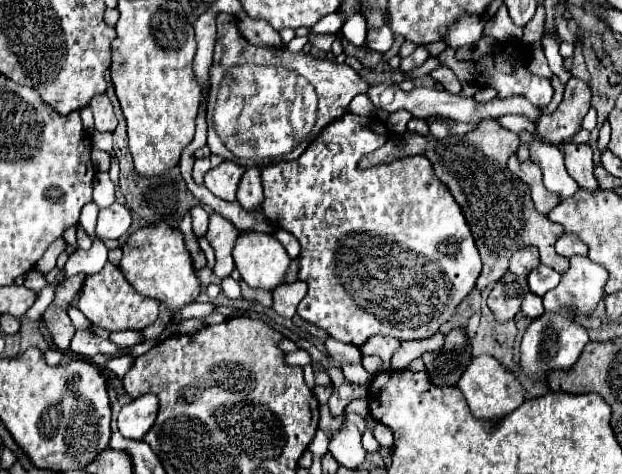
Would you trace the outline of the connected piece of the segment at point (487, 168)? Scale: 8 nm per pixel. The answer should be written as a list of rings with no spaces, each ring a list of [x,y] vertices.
[[[483,119],[477,123],[477,129],[445,139],[423,137],[419,133],[403,133],[401,139],[391,137],[383,147],[361,157],[359,169],[367,169],[379,163],[391,163],[407,155],[425,155],[433,163],[435,175],[453,193],[473,231],[475,245],[483,259],[483,271],[477,279],[477,287],[483,289],[491,283],[497,283],[507,271],[511,253],[527,245],[539,249],[543,265],[559,273],[565,273],[569,269],[569,259],[555,253],[555,241],[563,235],[563,227],[537,213],[531,201],[529,187],[507,169],[507,159],[511,153],[517,151],[517,145],[519,137],[515,133],[503,129],[495,119]]]

